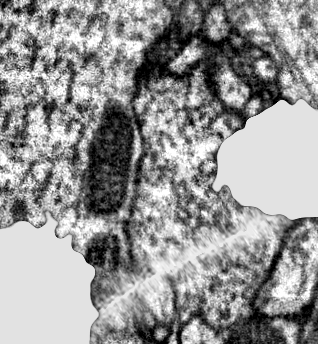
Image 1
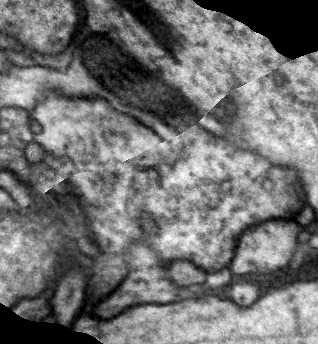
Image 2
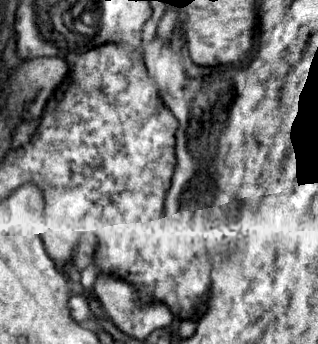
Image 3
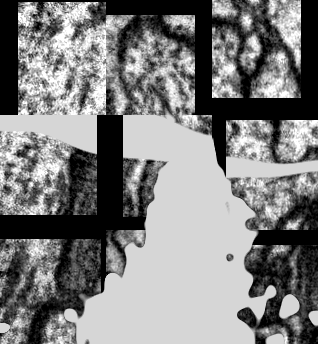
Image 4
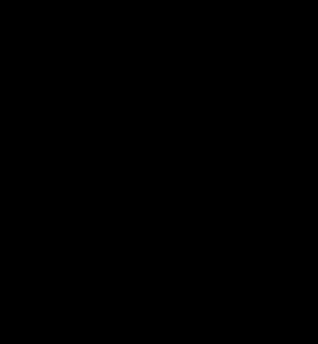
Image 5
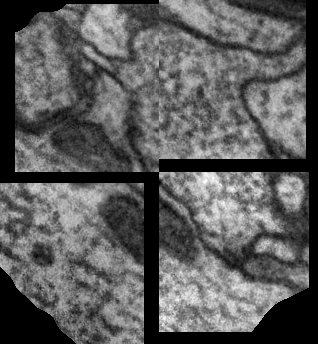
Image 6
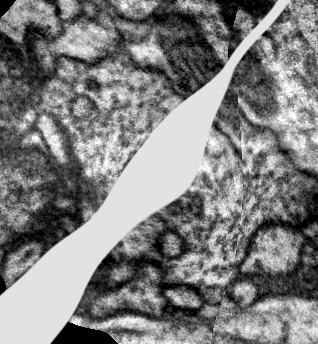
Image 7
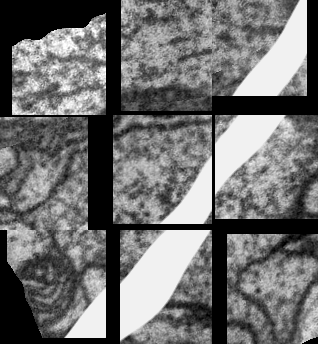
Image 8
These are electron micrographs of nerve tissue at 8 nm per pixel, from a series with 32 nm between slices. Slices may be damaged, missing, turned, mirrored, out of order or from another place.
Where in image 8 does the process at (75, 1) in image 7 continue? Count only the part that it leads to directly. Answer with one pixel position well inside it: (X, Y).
(1, 201)

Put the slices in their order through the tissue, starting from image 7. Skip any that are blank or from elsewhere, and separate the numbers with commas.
7, 2, 4, 3, 8, 1, 6

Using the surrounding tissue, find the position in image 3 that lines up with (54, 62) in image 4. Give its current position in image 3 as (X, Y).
(314, 265)

